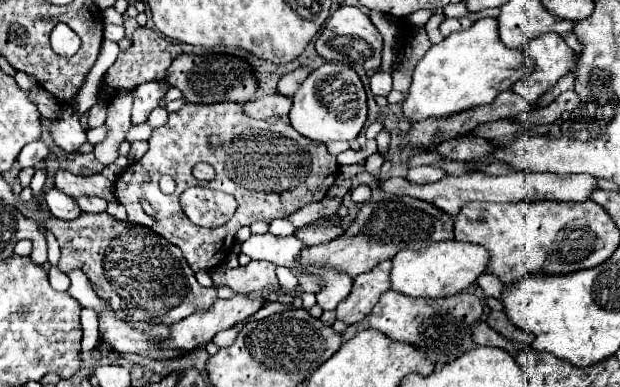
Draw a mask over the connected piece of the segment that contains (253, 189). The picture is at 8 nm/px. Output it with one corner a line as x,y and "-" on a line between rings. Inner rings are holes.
183,103
183,107
175,113
169,113
169,121
163,125
163,127
155,127
151,137
149,137
149,151
135,163
131,163
123,173
121,177
117,179
115,183
115,197
117,201
127,209
127,215
129,215
129,221
131,223
139,223
139,225
145,225
151,229
151,217
141,209
139,205
139,199
145,197
151,207
157,207
159,213
163,213
163,233
167,233
167,241
177,245
189,267
193,271
199,271
199,269
213,269
217,265
221,265
229,251
231,251
231,245
233,245
233,239
235,239
235,233
239,227
243,225
251,225
253,221
261,219
261,221
273,221
273,219
281,219
281,217
287,217
291,215
293,211
301,209
303,205
307,203
315,203
315,201
321,201
327,193
327,189
331,187
331,183
335,181
337,177
337,163
335,163
335,157
327,151
327,147
323,143
315,143
307,137
303,137
301,133
297,133
293,129
293,125
289,125
289,117
283,115
283,117
269,117
265,121
257,121
257,119
251,119
247,117
243,111
241,111
241,105
239,103
213,103
213,105
195,105
195,103
-
215,133
215,135
221,135
223,137
223,147
217,149
217,151
211,151
209,149
209,143
207,143
207,137
-
197,163
209,163
215,167
215,181
211,183
201,183
193,177
193,167
-
161,175
171,175
177,183
177,189
175,193
171,195
165,195
161,193
159,189
159,177
-
193,185
205,185
205,187
213,187
213,189
221,189
223,193
231,193
237,203
239,203
239,213
235,213
223,227
219,229
203,229
203,227
197,227
195,223
189,221
189,217
185,215
185,211
181,209
179,205
179,195
193,187

